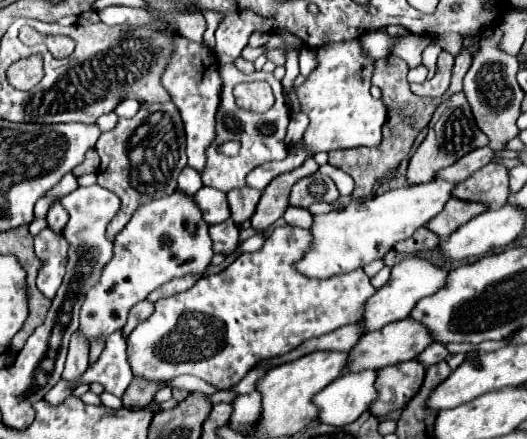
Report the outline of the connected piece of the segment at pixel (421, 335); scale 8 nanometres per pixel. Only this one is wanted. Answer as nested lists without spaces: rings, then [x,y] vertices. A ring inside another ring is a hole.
[[[402,319],[396,323],[388,323],[378,331],[370,331],[360,339],[360,343],[352,349],[352,367],[348,371],[362,371],[362,369],[382,369],[388,365],[396,365],[402,361],[416,359],[430,343],[434,343],[430,331],[414,321],[414,319]]]

